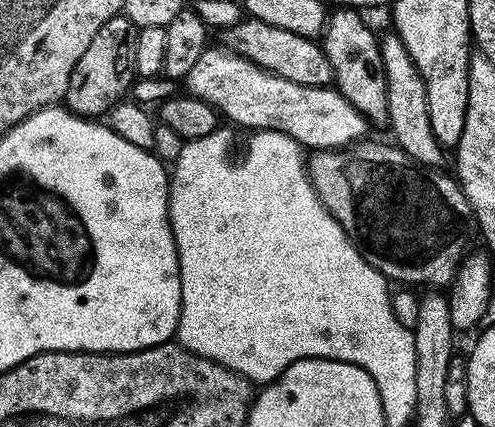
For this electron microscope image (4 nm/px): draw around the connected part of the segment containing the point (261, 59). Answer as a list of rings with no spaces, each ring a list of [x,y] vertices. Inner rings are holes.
[[[247,16],[226,27],[226,49],[250,62],[255,62],[261,68],[281,76],[285,80],[293,80],[293,84],[306,86],[331,86],[333,71],[325,56],[322,45],[314,38],[297,36],[297,32],[289,32],[285,28],[273,28],[273,24],[265,24],[261,20]]]

